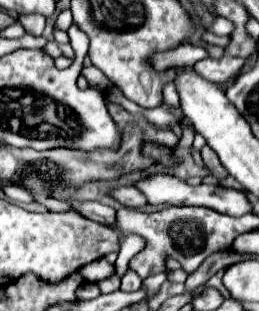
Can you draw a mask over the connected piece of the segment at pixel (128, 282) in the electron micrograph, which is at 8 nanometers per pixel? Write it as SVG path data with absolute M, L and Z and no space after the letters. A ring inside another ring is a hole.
M128 269L126 275L121 279L120 290L136 291L136 289L140 289L140 285L142 285L142 279L134 271Z

